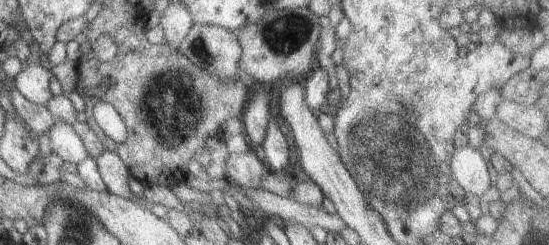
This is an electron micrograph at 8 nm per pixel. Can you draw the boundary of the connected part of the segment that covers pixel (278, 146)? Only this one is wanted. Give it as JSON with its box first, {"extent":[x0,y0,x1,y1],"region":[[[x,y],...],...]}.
{"extent":[260,118,288,171],"region":[[[274,118],[267,121],[264,139],[260,144],[262,155],[266,157],[266,165],[269,171],[281,170],[286,171],[288,162],[288,143],[285,136],[280,132],[278,123]]]}

